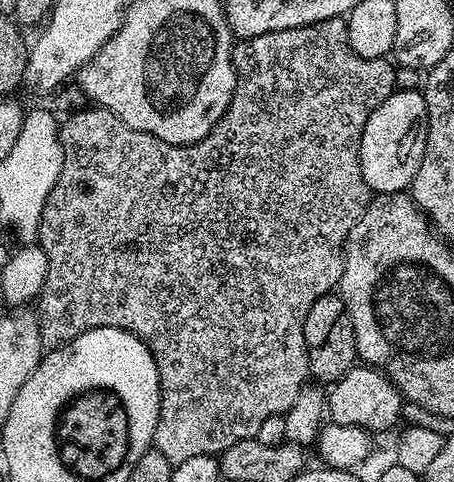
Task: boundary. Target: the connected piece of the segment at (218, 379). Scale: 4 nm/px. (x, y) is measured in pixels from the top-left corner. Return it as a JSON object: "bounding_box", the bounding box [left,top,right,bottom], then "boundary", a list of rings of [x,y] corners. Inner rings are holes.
{"bounding_box":[38,17,397,464],"boundary":[[[343,17],[327,18],[314,24],[306,24],[298,28],[286,28],[282,32],[266,32],[262,36],[254,36],[253,38],[237,41],[232,48],[232,63],[236,73],[236,91],[232,93],[232,99],[226,108],[226,112],[207,136],[202,140],[190,143],[188,146],[175,146],[166,140],[158,140],[158,136],[130,128],[122,119],[114,116],[114,112],[95,104],[89,105],[89,110],[76,110],[68,119],[63,119],[60,122],[60,143],[64,153],[64,167],[54,184],[54,188],[50,188],[50,194],[46,196],[46,204],[42,208],[42,220],[40,221],[38,245],[41,246],[48,257],[48,275],[44,281],[44,286],[40,289],[40,297],[38,299],[38,305],[40,305],[38,317],[42,344],[46,348],[64,346],[67,342],[73,342],[78,335],[94,328],[122,328],[142,339],[146,344],[146,348],[150,348],[150,352],[154,356],[154,364],[158,368],[158,376],[160,377],[160,411],[158,412],[158,424],[152,440],[155,450],[162,452],[162,456],[166,456],[166,460],[170,460],[173,464],[182,460],[190,460],[190,456],[202,456],[203,454],[216,456],[219,455],[220,451],[225,450],[227,446],[234,444],[238,440],[255,438],[258,428],[262,428],[262,424],[266,420],[270,420],[270,416],[275,414],[284,415],[287,412],[290,406],[294,404],[294,400],[297,399],[300,389],[309,381],[308,349],[306,348],[306,336],[304,335],[306,312],[310,312],[314,300],[318,300],[324,294],[333,293],[341,283],[340,278],[344,271],[344,243],[348,241],[348,233],[355,228],[360,217],[366,212],[370,201],[370,191],[366,180],[362,176],[362,168],[360,167],[362,132],[366,128],[366,120],[370,120],[370,112],[374,112],[374,108],[378,108],[378,104],[382,104],[382,100],[389,98],[392,95],[392,91],[397,89],[397,67],[387,57],[363,58],[358,56],[354,52],[354,48],[350,48],[348,43],[348,23]]]}

